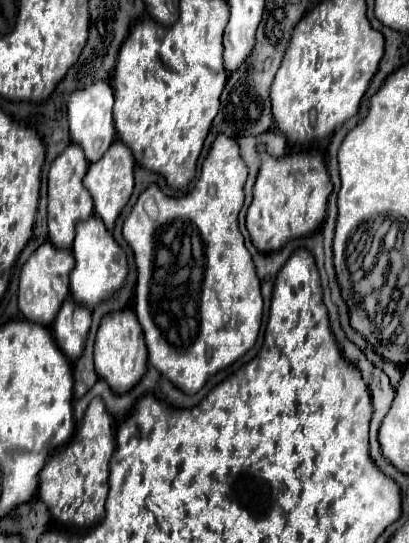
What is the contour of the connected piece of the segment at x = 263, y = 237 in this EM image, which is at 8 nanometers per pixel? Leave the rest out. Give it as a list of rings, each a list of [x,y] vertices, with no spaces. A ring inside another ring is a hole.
[[[301,151],[285,157],[261,157],[261,171],[253,187],[253,203],[247,209],[247,231],[261,253],[279,251],[297,237],[307,237],[321,229],[327,199],[333,191],[323,157],[317,151]]]

